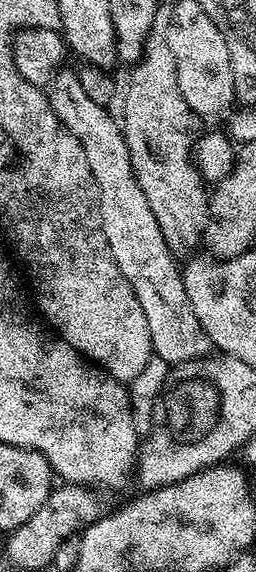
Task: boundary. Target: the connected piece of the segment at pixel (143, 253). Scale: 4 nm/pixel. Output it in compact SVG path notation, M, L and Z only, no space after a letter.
M69 66L62 67L61 71L54 74L53 80L47 85L47 95L51 110L55 110L61 125L71 130L75 138L79 138L79 146L83 146L83 154L87 154L87 166L91 166L91 174L95 178L97 187L103 234L107 234L107 246L123 278L127 278L139 306L143 306L143 314L147 314L147 330L153 343L154 356L163 358L171 366L176 366L185 364L188 360L200 360L202 356L210 355L211 345L207 334L203 326L199 326L199 318L195 318L191 298L187 298L182 269L163 238L163 230L159 230L159 222L155 222L155 214L151 214L151 206L147 206L147 194L143 194L133 173L131 154L127 150L125 133L118 117L116 120L109 113L111 111L108 107L99 105L94 99L90 99L90 95L83 90L78 73L74 69L69 69Z

